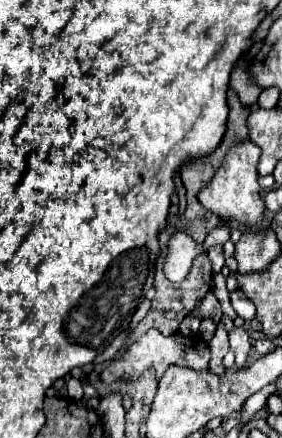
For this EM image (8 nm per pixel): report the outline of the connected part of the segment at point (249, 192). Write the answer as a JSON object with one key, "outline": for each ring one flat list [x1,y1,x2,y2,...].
{"outline":[[242,140,238,144,234,144,226,156,224,162,220,164,218,172,214,172,212,180,208,182,208,186,204,186,198,192,198,200,200,204,220,216,230,216,232,220,236,220,238,224,244,224,246,228,260,228,262,222,262,212,266,210,262,198,260,198,260,186,258,186,258,158,260,158,260,148,256,144,252,144,250,140]]}

